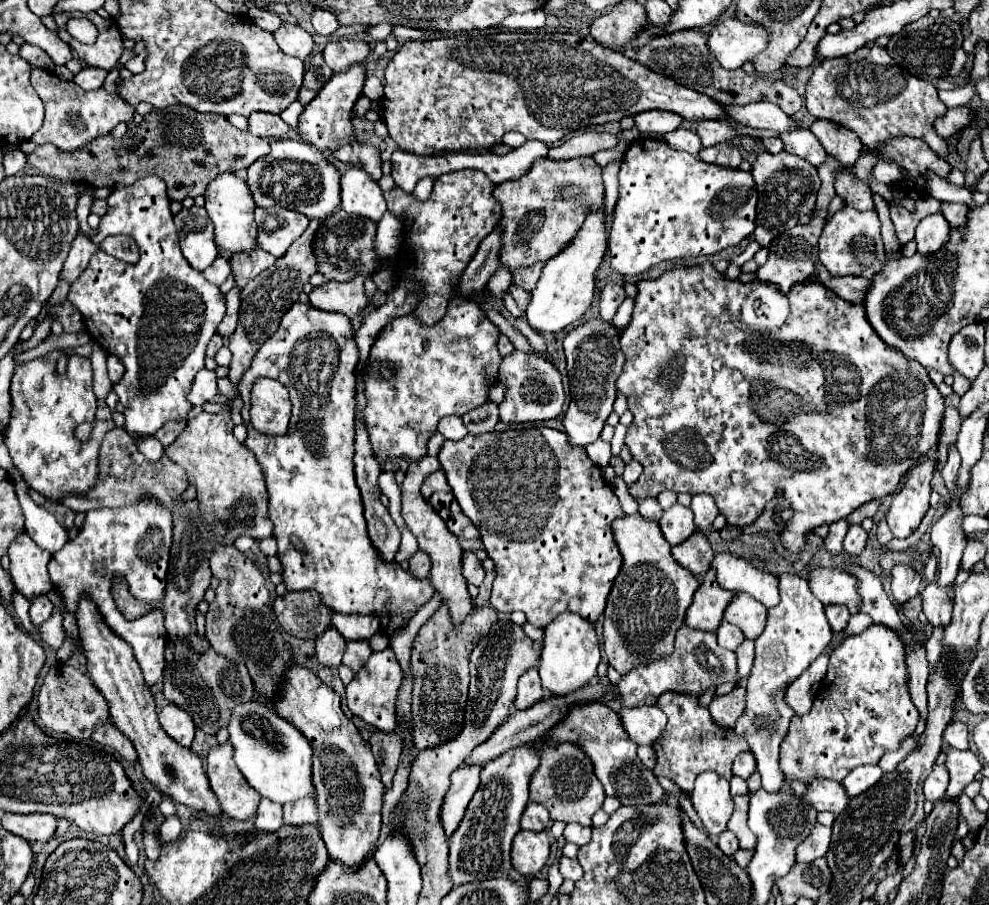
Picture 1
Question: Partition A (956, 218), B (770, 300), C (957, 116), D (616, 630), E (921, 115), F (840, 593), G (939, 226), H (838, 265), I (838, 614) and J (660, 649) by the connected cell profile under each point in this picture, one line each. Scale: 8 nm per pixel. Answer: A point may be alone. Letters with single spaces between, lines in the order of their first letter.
A
B
C
D J
E
F
G
H
I

